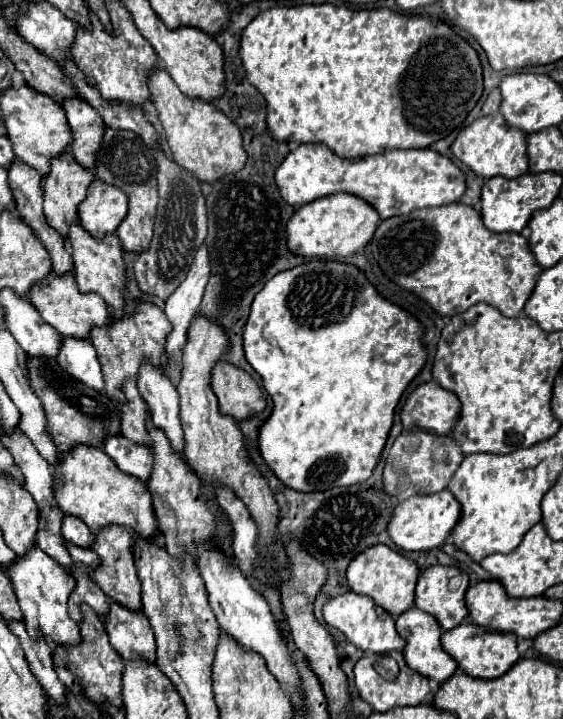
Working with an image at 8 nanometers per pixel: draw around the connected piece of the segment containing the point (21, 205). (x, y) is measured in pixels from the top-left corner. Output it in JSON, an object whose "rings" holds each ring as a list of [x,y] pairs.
{"rings":[[[13,163],[9,167],[9,185],[11,185],[11,191],[15,195],[15,201],[17,201],[17,215],[31,227],[31,231],[35,233],[35,237],[43,243],[43,247],[49,251],[51,255],[51,261],[53,261],[53,271],[57,275],[67,275],[67,273],[73,273],[73,265],[71,265],[71,255],[65,251],[65,243],[63,239],[59,237],[59,233],[55,233],[55,229],[51,229],[47,223],[45,223],[45,215],[43,215],[43,191],[39,187],[41,183],[41,175],[31,169],[29,165],[25,163]]]}

